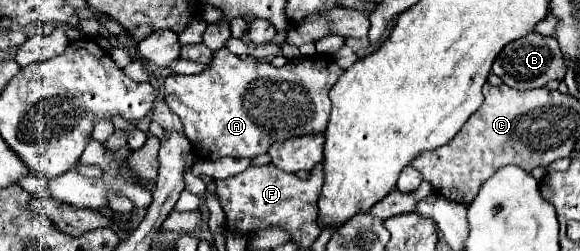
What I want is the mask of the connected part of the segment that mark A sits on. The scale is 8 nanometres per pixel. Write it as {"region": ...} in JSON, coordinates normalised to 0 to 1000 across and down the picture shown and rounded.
{"region":[[[391,191],[371,207],[367,247],[357,279],[336,303],[288,303],[284,319],[284,406],[312,470],[316,526],[326,550],[343,637],[378,637],[388,622],[402,629],[440,629],[460,614],[460,590],[478,558],[560,534],[571,406],[567,359],[595,279],[564,215],[543,215],[519,239],[498,239],[488,271],[474,271],[457,239],[412,231]]]}

